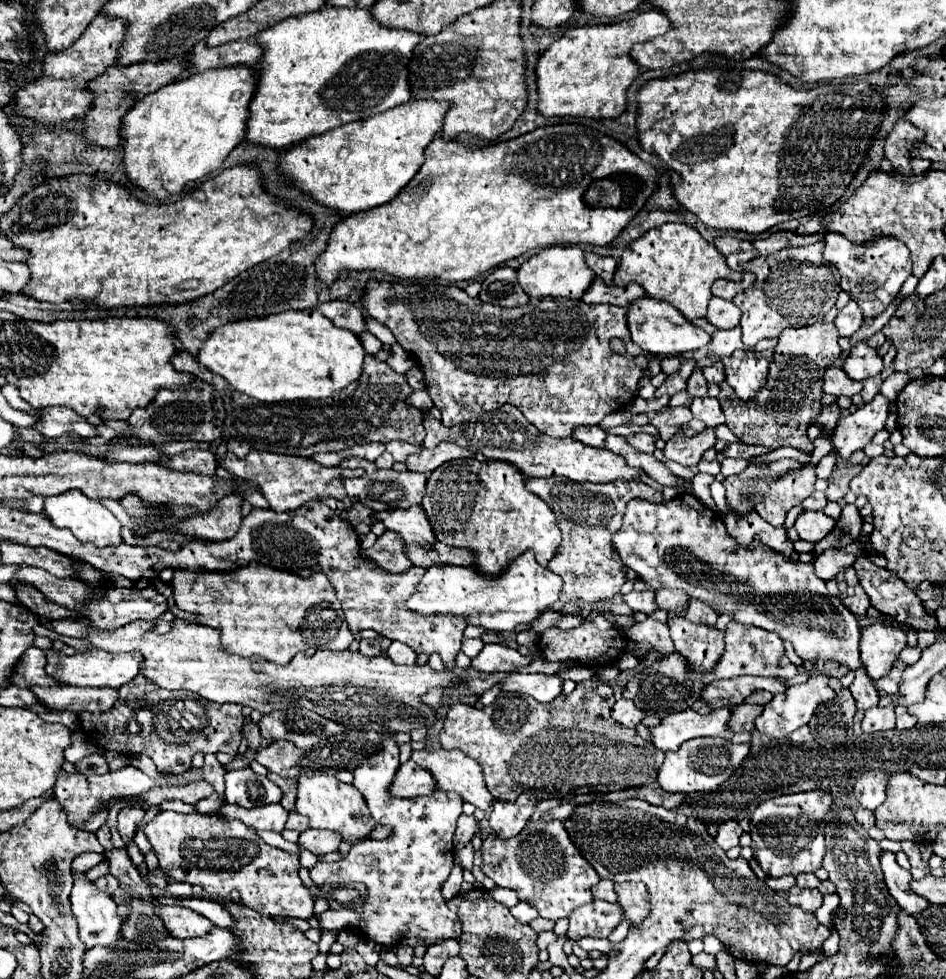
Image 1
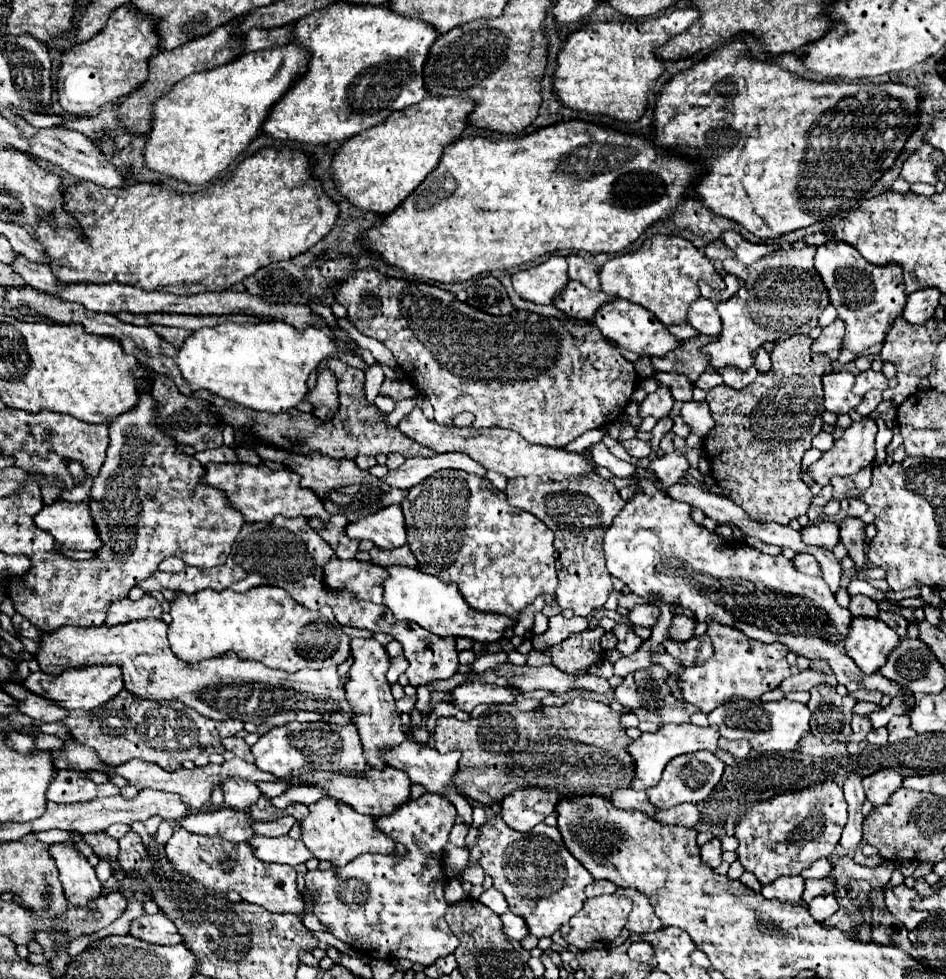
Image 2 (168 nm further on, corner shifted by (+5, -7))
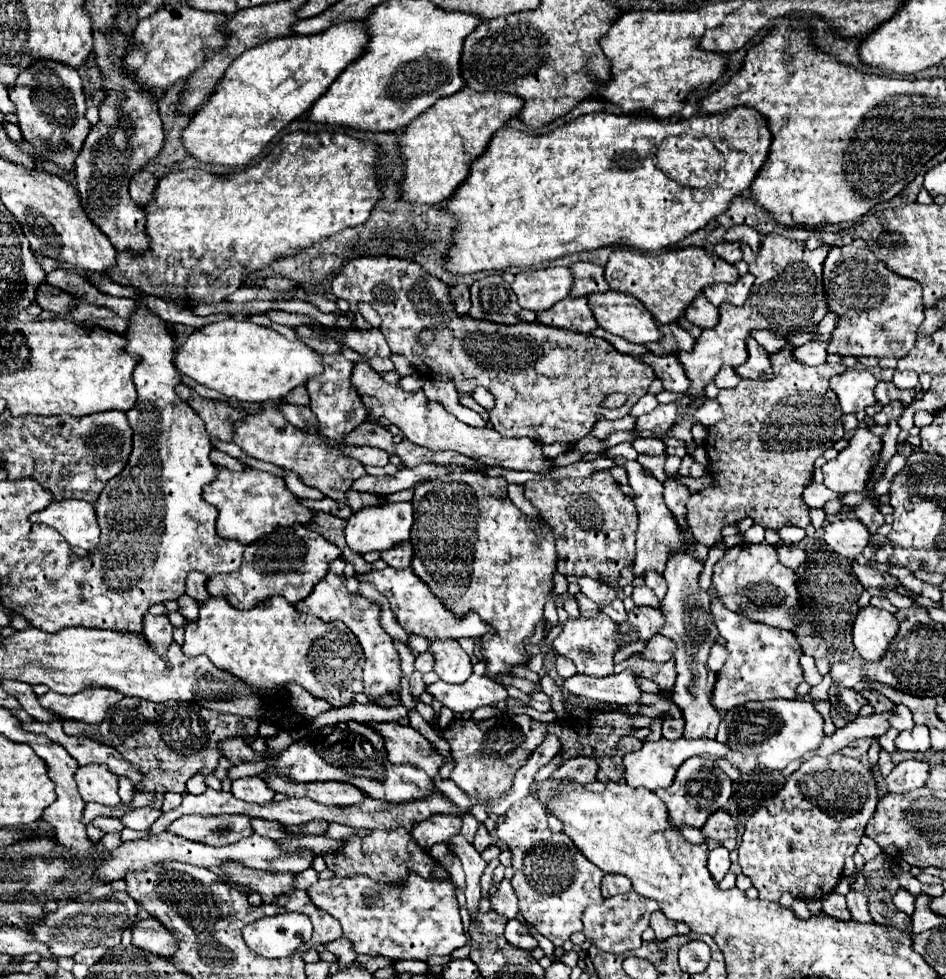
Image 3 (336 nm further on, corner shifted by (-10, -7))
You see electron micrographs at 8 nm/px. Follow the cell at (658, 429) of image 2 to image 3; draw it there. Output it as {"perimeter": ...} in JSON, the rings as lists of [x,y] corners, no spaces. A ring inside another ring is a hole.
{"perimeter":[[[639,454],[637,457],[638,462],[651,471],[651,473],[658,479],[660,482],[664,482],[666,479],[666,475],[664,473],[664,465],[666,462],[666,454],[657,456],[657,457],[650,457],[647,455]]]}

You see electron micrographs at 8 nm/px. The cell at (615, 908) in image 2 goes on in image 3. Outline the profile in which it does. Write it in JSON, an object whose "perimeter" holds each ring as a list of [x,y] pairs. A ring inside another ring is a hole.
{"perimeter":[[[634,890],[620,894],[620,896],[612,896],[606,898],[602,904],[592,904],[584,910],[582,922],[584,922],[584,936],[590,944],[598,946],[604,952],[612,952],[612,954],[622,954],[628,950],[636,950],[640,948],[640,934],[648,928],[650,916],[652,912],[658,910],[658,904],[654,900],[648,900],[640,894],[636,894]]]}

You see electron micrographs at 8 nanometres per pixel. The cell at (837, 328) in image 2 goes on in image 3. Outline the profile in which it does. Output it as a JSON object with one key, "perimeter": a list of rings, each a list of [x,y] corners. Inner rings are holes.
{"perimeter":[[[824,340],[824,342],[808,342],[804,346],[798,346],[794,350],[794,356],[800,362],[808,364],[808,366],[818,366],[818,364],[826,362],[826,354],[828,354],[826,348],[828,348],[828,340]]]}

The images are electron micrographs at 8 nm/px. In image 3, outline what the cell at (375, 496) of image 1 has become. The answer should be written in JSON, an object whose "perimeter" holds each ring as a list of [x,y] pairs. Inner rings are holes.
{"perimeter":[[[278,400],[266,402],[264,410],[260,414],[254,414],[254,416],[248,416],[248,418],[236,422],[234,424],[234,428],[236,428],[234,430],[234,444],[238,444],[252,458],[272,462],[280,468],[298,472],[300,480],[304,484],[308,484],[312,488],[318,488],[324,496],[350,506],[352,512],[358,512],[362,506],[382,506],[386,502],[386,496],[376,496],[376,494],[352,490],[350,488],[352,482],[366,474],[364,466],[358,460],[352,460],[352,458],[344,456],[338,448],[328,446],[318,436],[304,434],[302,430],[292,426],[288,420],[284,420],[276,412],[276,408],[272,408],[274,404],[278,404]]]}

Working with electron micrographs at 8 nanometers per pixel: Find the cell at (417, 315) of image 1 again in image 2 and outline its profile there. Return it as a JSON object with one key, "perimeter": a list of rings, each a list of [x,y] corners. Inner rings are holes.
{"perimeter":[[[365,268],[365,270],[357,270],[357,272],[351,272],[343,284],[339,284],[333,292],[335,300],[339,304],[343,304],[347,308],[347,318],[349,322],[355,324],[355,328],[365,334],[365,336],[371,336],[379,342],[383,342],[391,354],[395,356],[397,364],[401,366],[401,370],[405,372],[405,378],[413,382],[413,386],[417,388],[417,392],[421,394],[427,394],[429,402],[433,404],[435,408],[435,422],[441,424],[441,426],[447,426],[447,428],[453,428],[453,416],[461,414],[461,412],[473,412],[475,414],[475,424],[473,428],[509,428],[509,430],[515,430],[519,432],[527,442],[531,444],[543,444],[543,446],[553,446],[553,448],[561,448],[569,442],[573,442],[575,438],[579,438],[581,434],[585,434],[587,430],[593,430],[593,428],[603,428],[611,422],[615,422],[623,412],[625,412],[625,406],[629,404],[629,398],[631,398],[631,392],[635,390],[635,384],[637,384],[637,372],[633,368],[633,364],[629,360],[625,360],[619,350],[615,346],[609,344],[609,340],[605,340],[595,324],[587,324],[587,326],[575,326],[571,322],[565,322],[565,320],[557,320],[557,318],[543,318],[539,314],[531,314],[531,312],[513,312],[509,316],[489,316],[481,310],[475,310],[471,308],[469,304],[465,302],[459,302],[455,300],[455,296],[447,290],[441,290],[437,286],[431,286],[431,284],[425,284],[425,282],[409,282],[409,280],[403,280],[403,278],[393,278],[393,276],[385,276],[381,274],[379,270],[375,268]]]}

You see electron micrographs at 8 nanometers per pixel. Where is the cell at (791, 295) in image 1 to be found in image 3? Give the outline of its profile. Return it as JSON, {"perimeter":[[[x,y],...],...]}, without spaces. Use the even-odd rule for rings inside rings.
{"perimeter":[[[768,234],[762,237],[762,248],[758,254],[754,254],[747,244],[740,243],[742,252],[744,252],[744,260],[750,266],[750,272],[756,276],[750,298],[742,304],[742,306],[734,306],[734,304],[720,304],[720,322],[716,328],[704,330],[700,338],[696,338],[694,350],[692,352],[678,352],[678,358],[688,374],[688,378],[692,380],[692,388],[690,388],[690,396],[698,394],[704,390],[706,384],[710,384],[714,380],[714,376],[720,372],[720,368],[724,364],[732,364],[732,366],[740,366],[748,360],[748,352],[746,352],[746,340],[752,336],[754,330],[768,330],[776,336],[794,336],[794,334],[808,334],[814,332],[818,328],[818,322],[828,314],[828,302],[824,296],[824,282],[822,282],[822,264],[828,256],[828,246],[820,246],[816,250],[808,250],[805,242],[798,242],[787,239],[778,234]]]}

